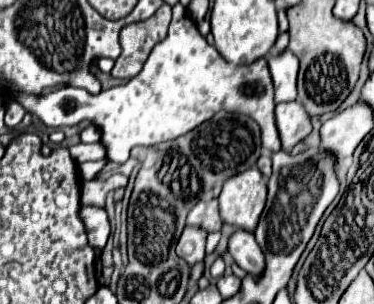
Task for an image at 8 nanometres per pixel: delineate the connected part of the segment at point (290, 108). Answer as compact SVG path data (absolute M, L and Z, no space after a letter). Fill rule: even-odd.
M297 100L275 106L275 124L283 152L289 152L311 132L311 120Z

